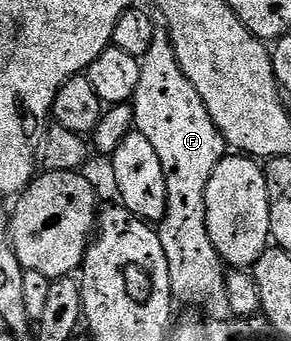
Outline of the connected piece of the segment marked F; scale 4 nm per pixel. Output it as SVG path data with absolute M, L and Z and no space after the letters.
M156 29L153 45L141 59L141 80L137 80L137 92L133 99L135 112L134 129L153 144L157 157L161 160L161 168L165 168L165 186L167 188L167 214L158 223L161 248L169 265L170 288L172 297L179 303L205 305L206 316L212 323L228 323L233 316L227 292L227 268L219 253L213 248L213 240L209 240L209 228L205 220L205 188L209 188L209 176L213 176L213 168L228 153L229 147L221 136L217 124L213 124L213 116L209 116L209 108L197 96L197 88L189 84L189 76L181 72L181 64L177 64L177 52L173 52L173 44L166 29Z

